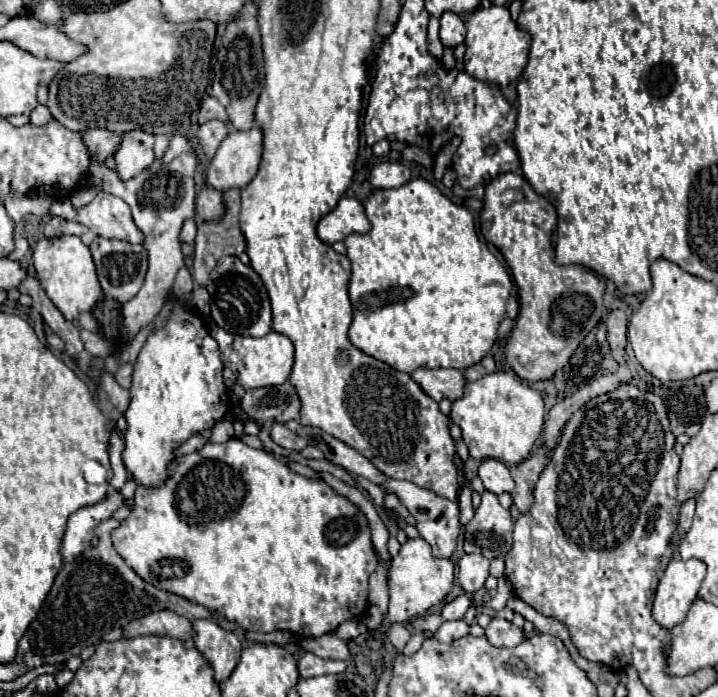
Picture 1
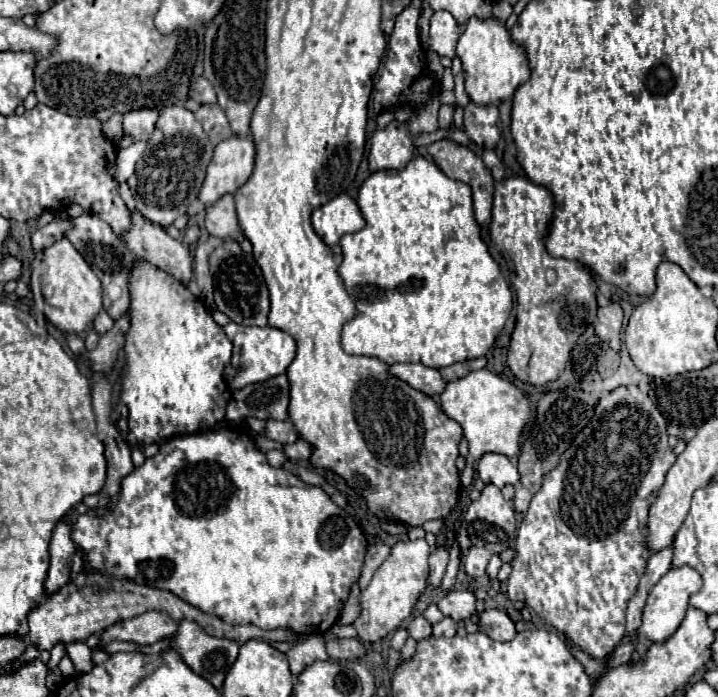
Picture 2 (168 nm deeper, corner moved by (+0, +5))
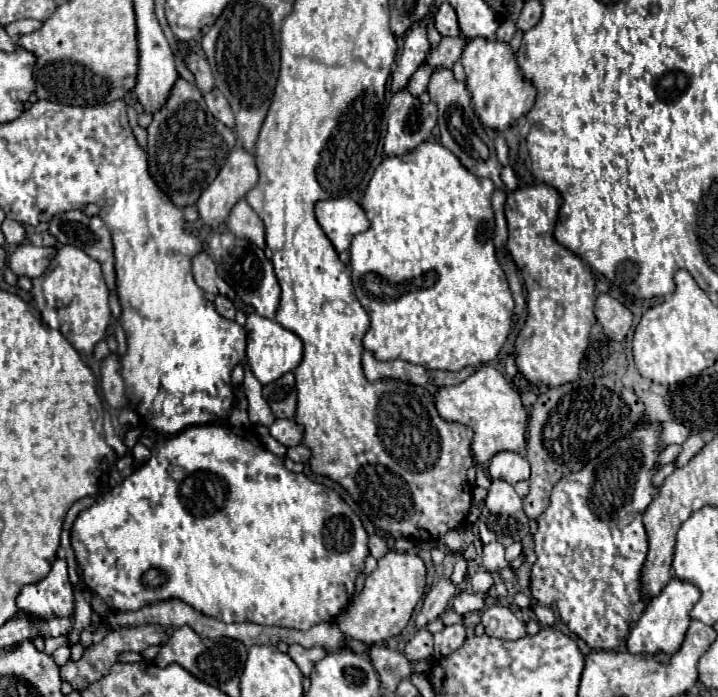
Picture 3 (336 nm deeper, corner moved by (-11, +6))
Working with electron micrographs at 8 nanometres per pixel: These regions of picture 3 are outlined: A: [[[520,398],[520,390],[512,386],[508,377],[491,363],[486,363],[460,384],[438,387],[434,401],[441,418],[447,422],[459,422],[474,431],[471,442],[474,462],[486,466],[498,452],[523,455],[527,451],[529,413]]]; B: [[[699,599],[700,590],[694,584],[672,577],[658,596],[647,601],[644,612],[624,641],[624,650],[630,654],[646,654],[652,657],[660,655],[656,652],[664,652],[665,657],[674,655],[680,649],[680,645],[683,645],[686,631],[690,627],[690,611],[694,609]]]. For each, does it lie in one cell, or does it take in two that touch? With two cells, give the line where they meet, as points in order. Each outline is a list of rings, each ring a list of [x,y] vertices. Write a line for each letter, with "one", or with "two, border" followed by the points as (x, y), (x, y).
A: one
B: one

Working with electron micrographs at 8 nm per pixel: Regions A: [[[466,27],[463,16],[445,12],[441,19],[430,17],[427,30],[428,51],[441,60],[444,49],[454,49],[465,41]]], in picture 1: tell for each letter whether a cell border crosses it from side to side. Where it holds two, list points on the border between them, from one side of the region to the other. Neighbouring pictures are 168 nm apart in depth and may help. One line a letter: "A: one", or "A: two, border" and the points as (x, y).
A: two, border (439, 19), (438, 37), (444, 48)

